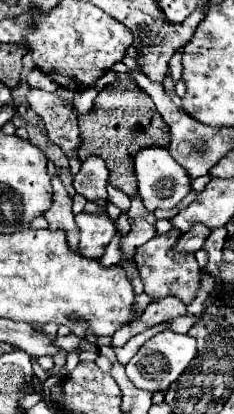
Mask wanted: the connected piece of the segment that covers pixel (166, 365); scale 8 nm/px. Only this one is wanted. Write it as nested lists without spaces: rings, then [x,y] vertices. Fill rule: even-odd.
[[[162,331],[158,335],[154,335],[152,339],[148,339],[138,353],[128,361],[126,365],[126,375],[128,379],[146,391],[166,391],[168,385],[172,381],[176,381],[176,377],[180,377],[180,373],[184,373],[184,369],[192,363],[192,359],[196,357],[196,339],[192,339],[190,335],[178,335],[174,331]]]

